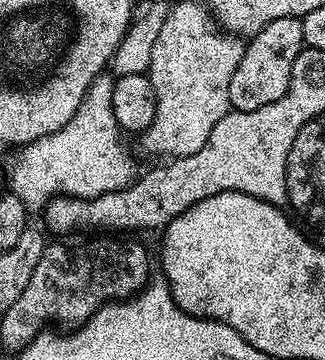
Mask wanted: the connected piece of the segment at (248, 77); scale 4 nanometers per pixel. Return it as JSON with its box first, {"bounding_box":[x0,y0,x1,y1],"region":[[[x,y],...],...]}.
{"bounding_box":[228,18,305,112],"region":[[[279,18],[270,24],[259,27],[255,32],[257,34],[253,36],[252,43],[250,41],[247,43],[244,56],[238,64],[238,68],[234,70],[234,76],[230,76],[228,105],[232,110],[254,112],[258,108],[266,108],[268,104],[282,100],[290,88],[293,74],[297,71],[295,61],[298,60],[301,50],[305,49],[302,21],[299,18]]]}

